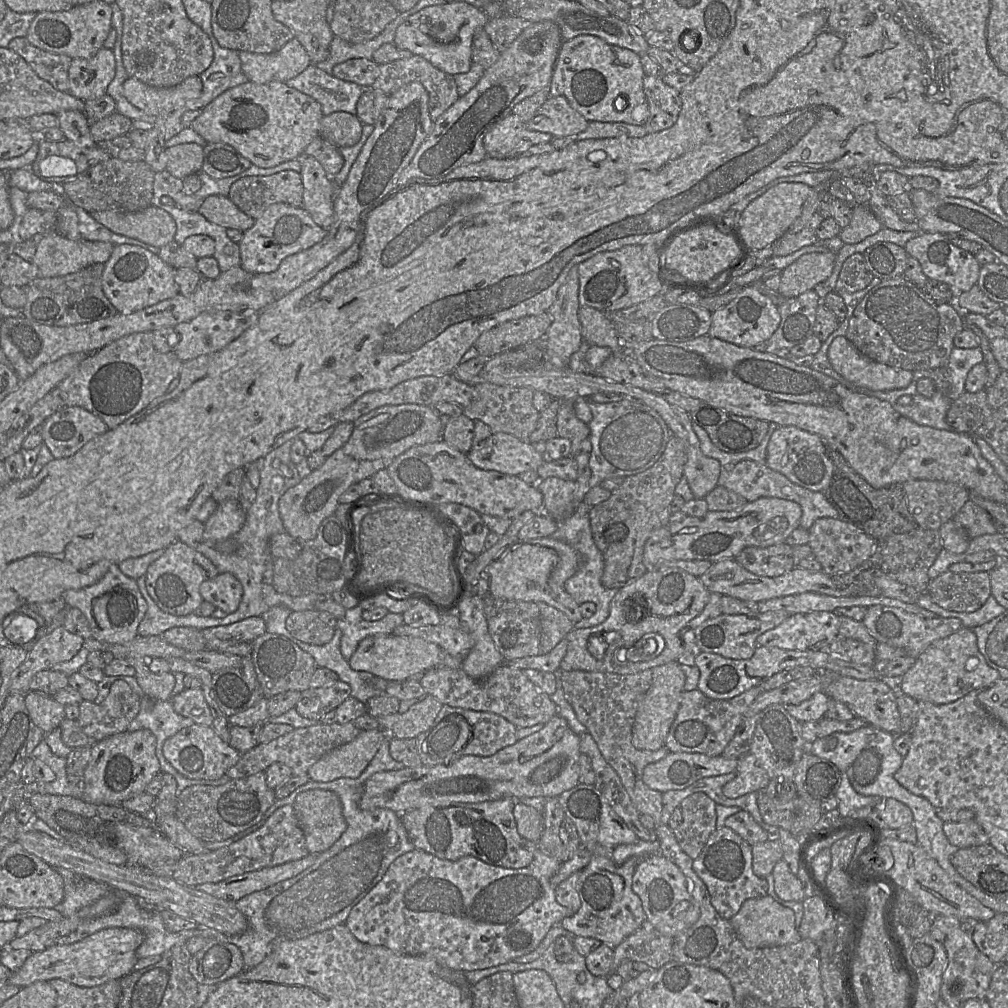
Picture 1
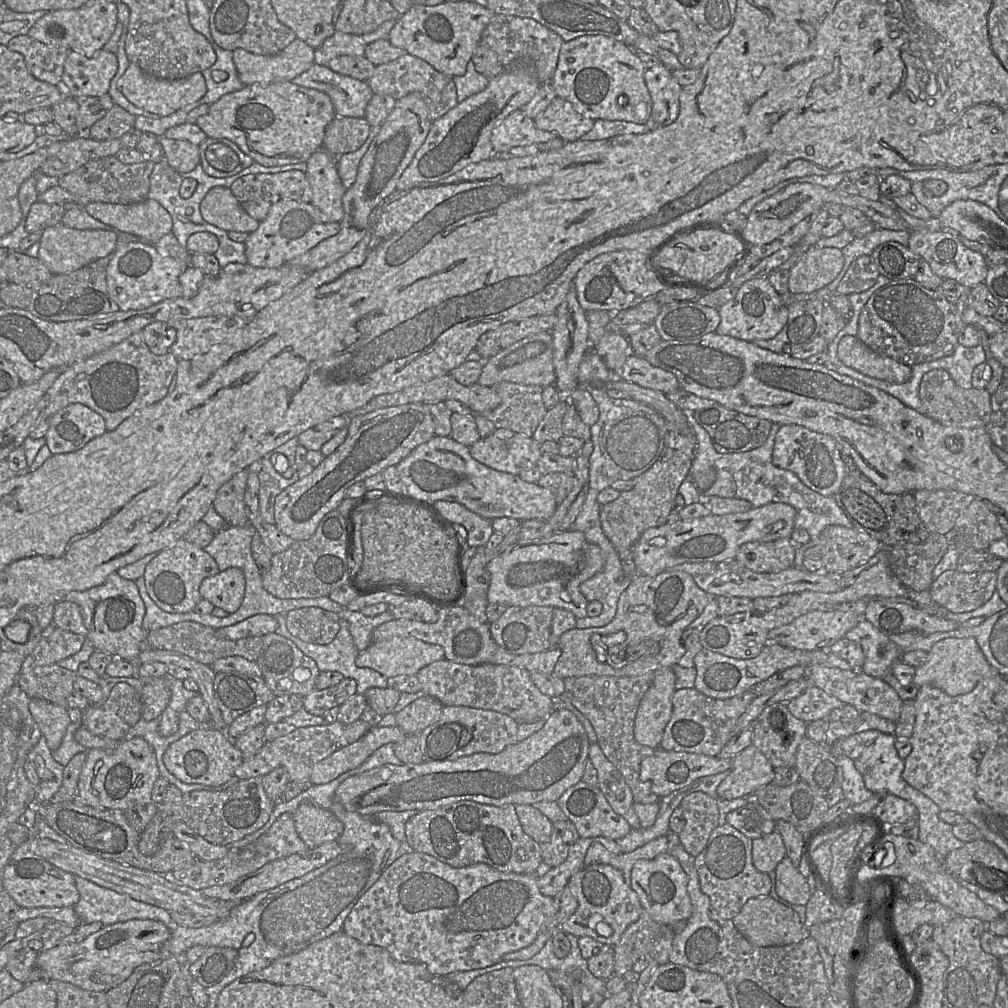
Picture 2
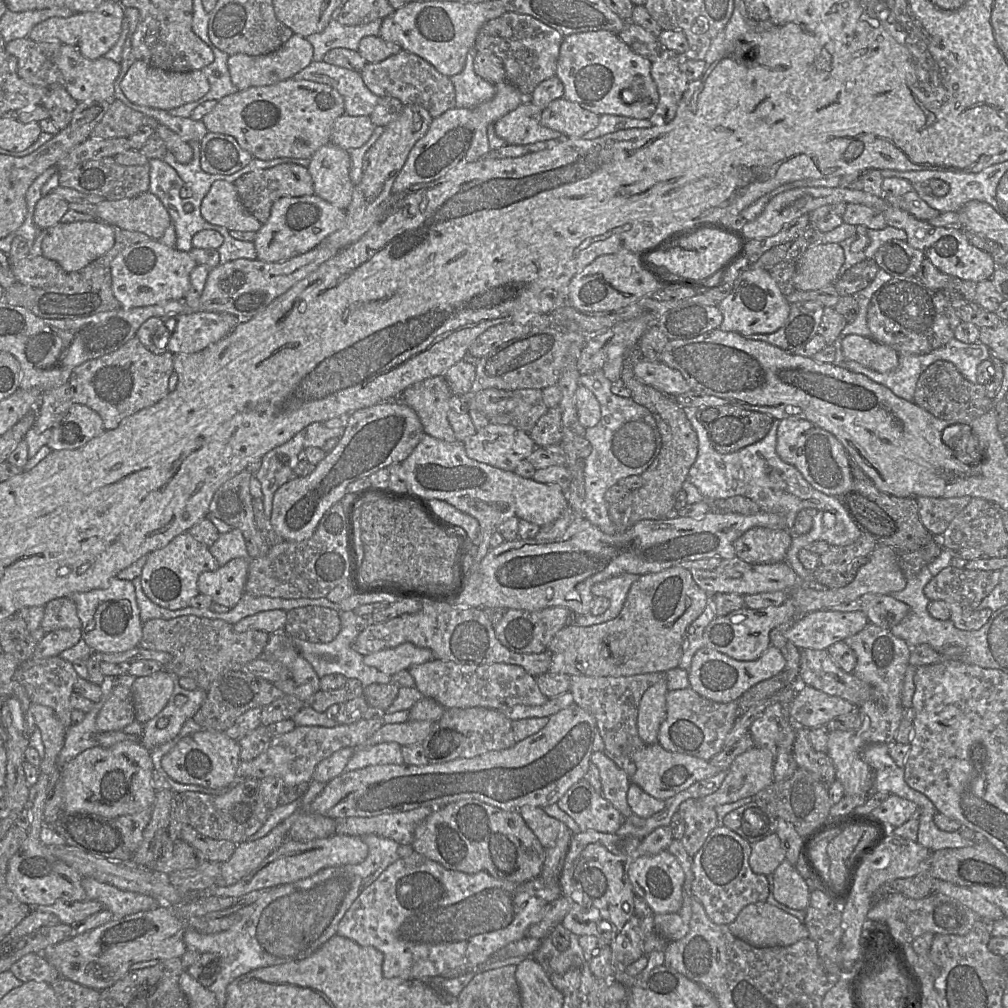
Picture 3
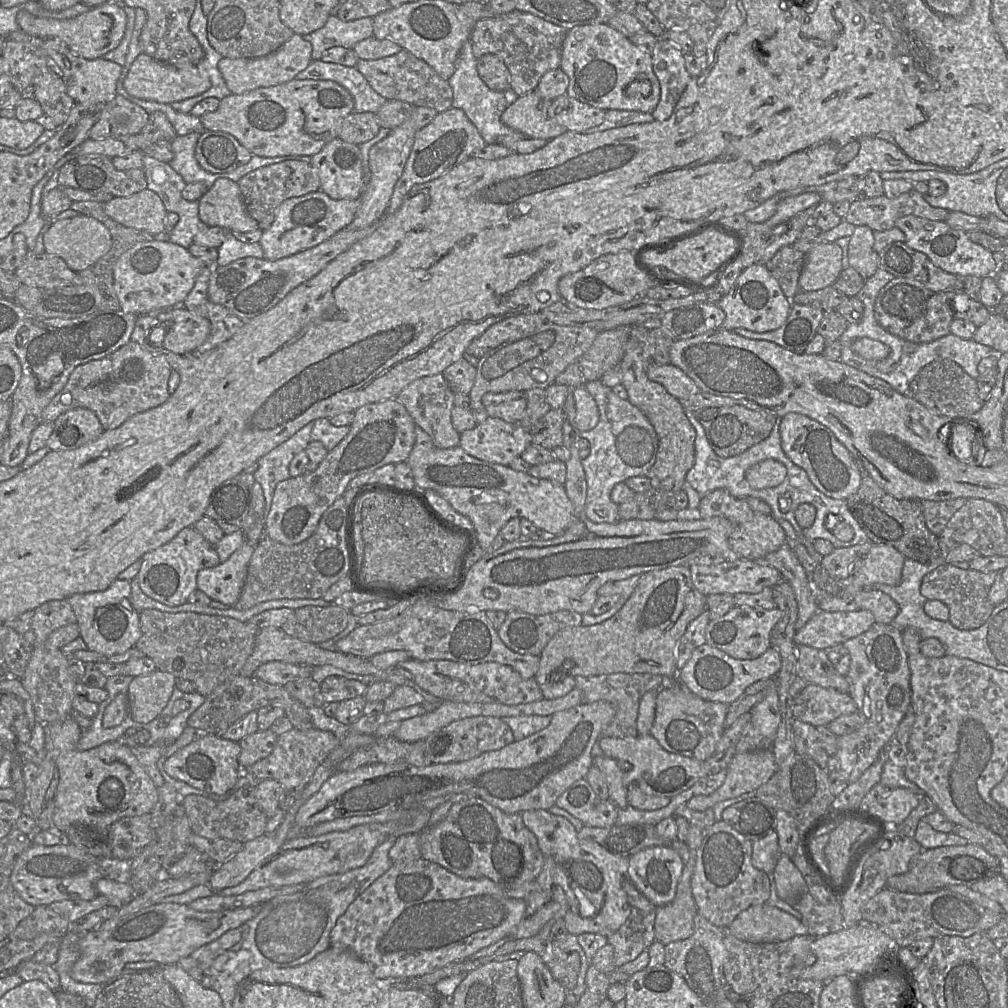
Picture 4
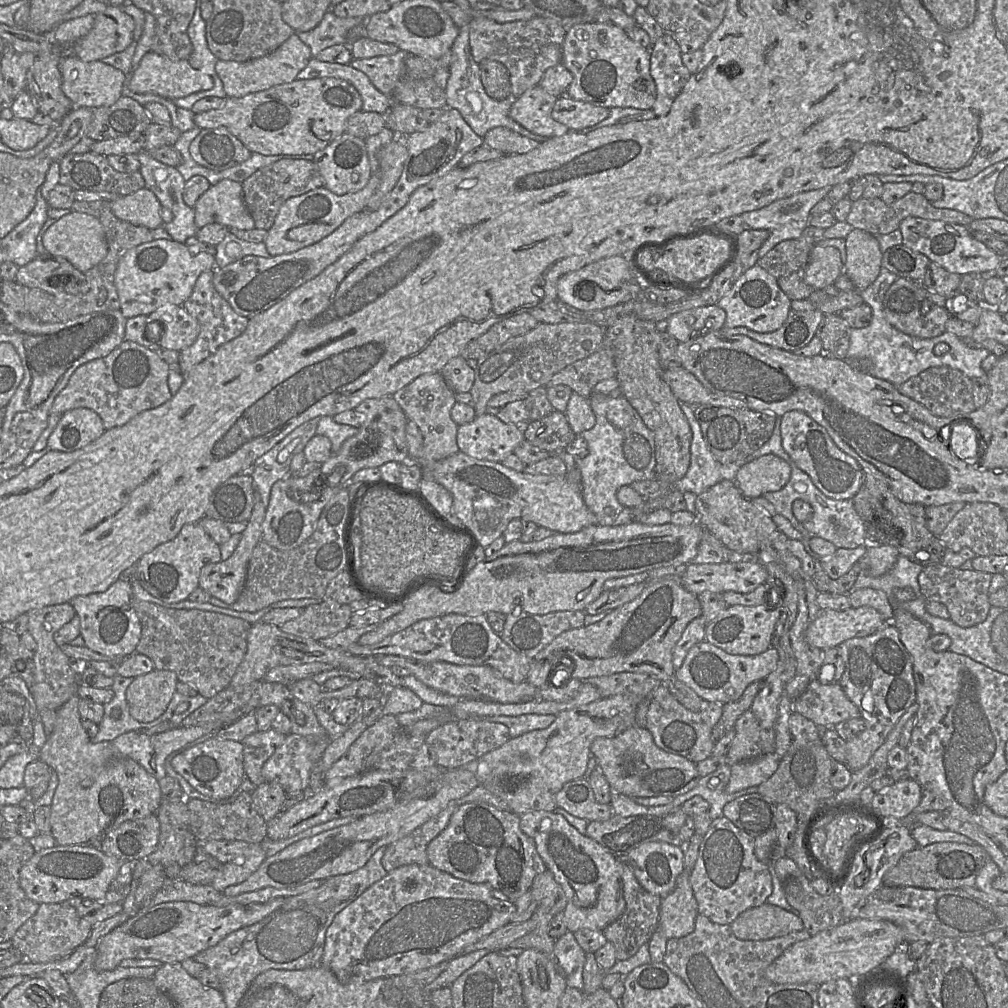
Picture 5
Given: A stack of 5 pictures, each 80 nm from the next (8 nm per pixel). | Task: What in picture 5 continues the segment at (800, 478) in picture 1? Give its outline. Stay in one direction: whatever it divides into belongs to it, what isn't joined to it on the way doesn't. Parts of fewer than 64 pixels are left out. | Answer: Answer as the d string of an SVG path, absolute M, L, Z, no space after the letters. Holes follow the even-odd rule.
M792 410L780 418L782 446L796 466L804 471L826 496L837 500L852 499L862 485L863 468L858 461L842 451L827 430L803 411Z

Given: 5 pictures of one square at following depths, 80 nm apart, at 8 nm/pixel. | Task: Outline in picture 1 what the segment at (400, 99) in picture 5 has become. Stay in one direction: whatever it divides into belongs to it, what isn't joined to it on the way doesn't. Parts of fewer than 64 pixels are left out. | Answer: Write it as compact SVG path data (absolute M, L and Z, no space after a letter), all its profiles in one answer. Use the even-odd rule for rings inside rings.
M412 55L409 58L395 60L387 64L380 64L379 76L371 88L391 95L411 82L420 82L427 90L429 95L429 115L433 122L460 97L454 77L433 66L429 61L418 55Z

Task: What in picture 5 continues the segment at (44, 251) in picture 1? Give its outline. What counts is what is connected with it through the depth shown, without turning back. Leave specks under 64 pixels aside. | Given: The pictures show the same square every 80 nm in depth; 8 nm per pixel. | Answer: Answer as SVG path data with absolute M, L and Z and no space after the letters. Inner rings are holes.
M71 211L55 221L46 230L42 240L49 254L65 258L84 273L100 263L108 252L104 228L99 219L77 211Z

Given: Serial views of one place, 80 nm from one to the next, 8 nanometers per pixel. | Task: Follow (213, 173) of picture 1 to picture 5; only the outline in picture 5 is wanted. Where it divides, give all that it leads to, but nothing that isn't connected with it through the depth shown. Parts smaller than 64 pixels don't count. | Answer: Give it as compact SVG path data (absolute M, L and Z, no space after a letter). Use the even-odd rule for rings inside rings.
M224 127L202 129L191 142L189 152L195 162L214 171L240 164L252 152Z

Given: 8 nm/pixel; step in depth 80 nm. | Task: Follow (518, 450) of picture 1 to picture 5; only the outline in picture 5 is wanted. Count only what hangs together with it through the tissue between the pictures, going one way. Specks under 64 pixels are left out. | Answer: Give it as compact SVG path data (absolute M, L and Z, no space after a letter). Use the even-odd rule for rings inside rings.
M486 412L458 426L457 445L461 452L470 457L502 462L525 440L523 427L504 423Z

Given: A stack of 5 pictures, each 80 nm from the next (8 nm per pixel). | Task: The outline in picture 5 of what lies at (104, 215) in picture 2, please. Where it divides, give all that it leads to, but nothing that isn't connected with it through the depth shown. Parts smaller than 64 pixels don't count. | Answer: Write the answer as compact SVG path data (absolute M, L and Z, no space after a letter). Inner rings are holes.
M145 187L130 195L119 197L111 203L111 209L117 218L150 230L164 224L161 218L160 201Z

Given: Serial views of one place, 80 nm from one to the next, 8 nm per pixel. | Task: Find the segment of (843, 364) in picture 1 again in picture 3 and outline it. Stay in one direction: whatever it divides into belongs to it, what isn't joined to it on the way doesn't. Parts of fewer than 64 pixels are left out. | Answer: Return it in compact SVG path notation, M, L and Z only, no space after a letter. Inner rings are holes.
M851 334L842 341L843 355L874 371L885 373L897 367L898 353L871 337Z

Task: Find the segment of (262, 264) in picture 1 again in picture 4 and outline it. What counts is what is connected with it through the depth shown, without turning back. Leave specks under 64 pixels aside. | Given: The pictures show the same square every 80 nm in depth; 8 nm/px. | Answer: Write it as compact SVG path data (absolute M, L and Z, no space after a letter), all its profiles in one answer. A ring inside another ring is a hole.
M322 190L284 200L276 209L270 227L263 231L259 243L264 258L278 260L314 247L347 227L360 205L357 199L333 199Z

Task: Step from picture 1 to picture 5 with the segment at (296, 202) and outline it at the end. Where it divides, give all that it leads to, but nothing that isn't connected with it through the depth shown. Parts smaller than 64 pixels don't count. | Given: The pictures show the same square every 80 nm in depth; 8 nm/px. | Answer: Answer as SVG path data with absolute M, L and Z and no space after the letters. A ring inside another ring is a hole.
M281 159L258 169L243 181L243 199L254 220L255 228L268 231L272 227L280 207L287 199L323 185L323 177L314 161Z

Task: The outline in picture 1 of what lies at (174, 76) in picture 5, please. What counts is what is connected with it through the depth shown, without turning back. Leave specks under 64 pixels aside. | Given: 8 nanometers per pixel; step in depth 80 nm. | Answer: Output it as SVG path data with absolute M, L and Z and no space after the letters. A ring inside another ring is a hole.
M191 76L172 87L154 87L128 77L123 94L133 106L155 117L166 117L187 102L200 97L203 84L200 76Z

